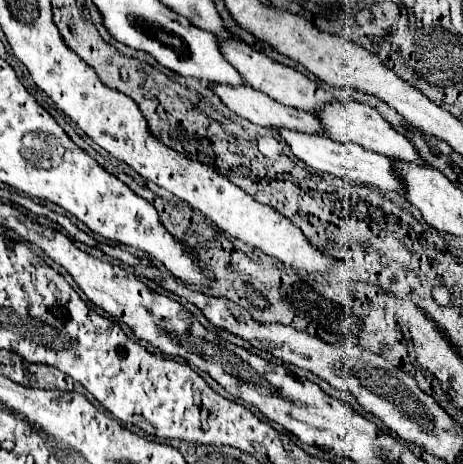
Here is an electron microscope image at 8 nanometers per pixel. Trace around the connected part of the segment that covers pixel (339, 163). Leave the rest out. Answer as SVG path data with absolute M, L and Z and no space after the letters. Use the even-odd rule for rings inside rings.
M276 128L276 130L282 136L282 140L290 146L292 154L298 156L310 168L316 168L320 172L328 172L328 174L334 174L340 178L348 178L348 180L356 180L356 182L364 182L364 184L374 184L382 190L400 194L400 184L396 184L396 176L392 176L392 164L388 164L386 156L372 152L372 150L366 150L366 148L352 144L352 142L332 140L332 138L322 136L322 134L306 134L306 132L296 132L296 130L288 130L288 128Z

